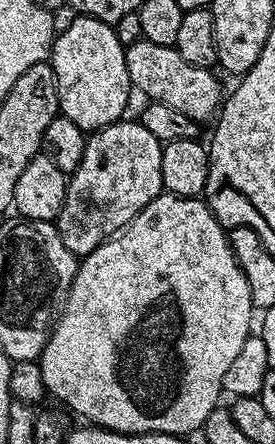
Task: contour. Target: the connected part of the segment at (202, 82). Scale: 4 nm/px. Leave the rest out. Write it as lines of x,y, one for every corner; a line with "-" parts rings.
145,39
127,44
125,51
131,86
137,92
139,89
146,99
175,109
177,113
188,115
199,123
205,123
210,116
213,118
219,112
218,81
211,70
192,67
178,54
177,49

